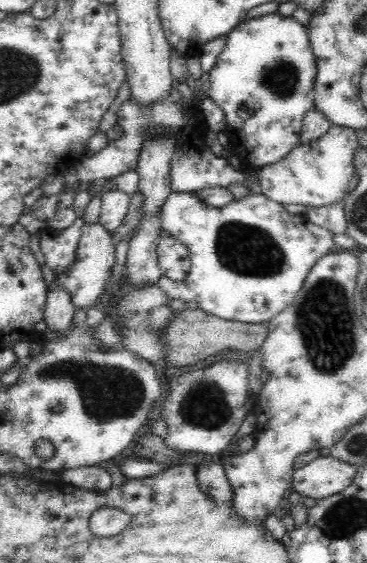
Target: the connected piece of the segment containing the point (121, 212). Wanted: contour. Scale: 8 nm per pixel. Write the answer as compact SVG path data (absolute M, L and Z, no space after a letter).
M118 189L103 192L99 198L102 203L100 226L103 226L103 229L113 236L119 226L123 226L123 222L127 218L131 198L129 194Z

